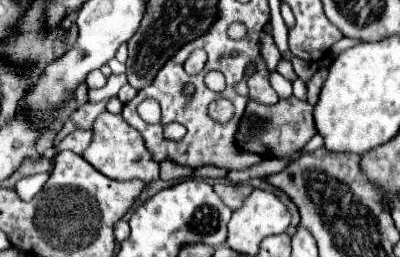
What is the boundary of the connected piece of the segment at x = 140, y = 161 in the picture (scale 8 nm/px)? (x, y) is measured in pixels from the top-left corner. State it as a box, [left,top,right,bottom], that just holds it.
[84,111,160,183]

